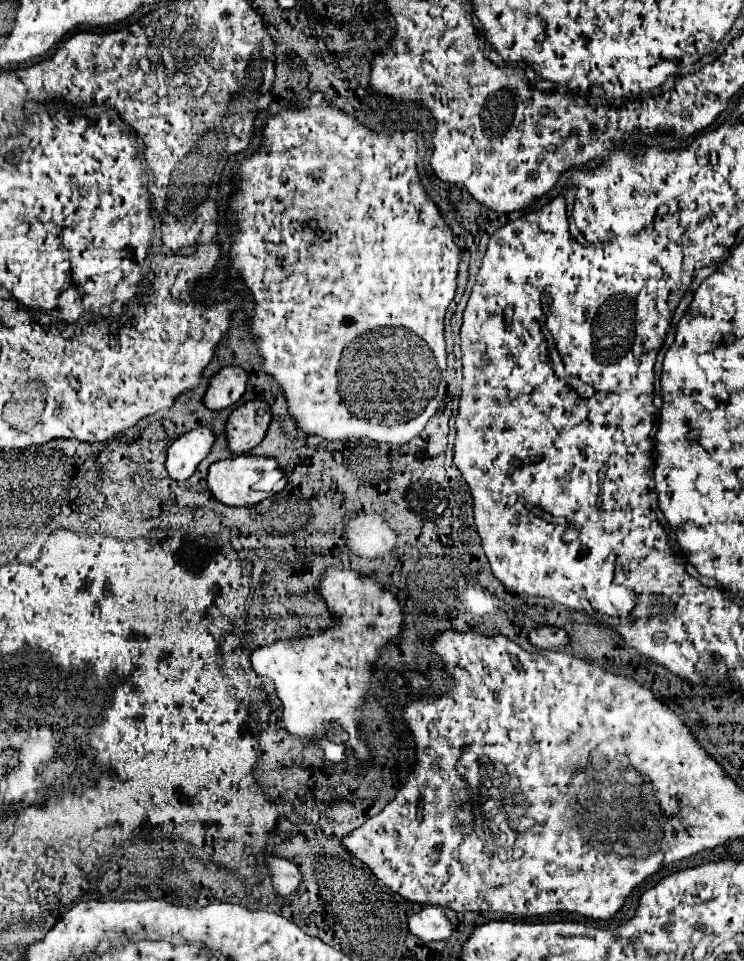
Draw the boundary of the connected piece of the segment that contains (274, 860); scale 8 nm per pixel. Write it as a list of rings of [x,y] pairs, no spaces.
[[[267,856],[265,864],[269,868],[273,888],[279,896],[289,898],[291,894],[295,894],[299,890],[301,882],[303,882],[303,876],[293,862],[289,862],[285,858],[279,858],[279,856]]]

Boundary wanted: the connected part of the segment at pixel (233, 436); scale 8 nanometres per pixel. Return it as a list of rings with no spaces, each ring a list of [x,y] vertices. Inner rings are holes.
[[[253,400],[253,402],[241,404],[231,412],[225,424],[227,448],[233,454],[247,454],[263,440],[269,422],[271,422],[271,410],[265,402]],[[259,410],[265,410],[265,412],[259,414]]]

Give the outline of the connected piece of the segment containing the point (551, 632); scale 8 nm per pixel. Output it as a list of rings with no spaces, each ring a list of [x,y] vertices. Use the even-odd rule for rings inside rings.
[[[543,626],[537,628],[529,634],[529,640],[533,646],[549,650],[549,648],[561,648],[561,646],[569,646],[569,636],[565,630],[555,628],[555,626]]]

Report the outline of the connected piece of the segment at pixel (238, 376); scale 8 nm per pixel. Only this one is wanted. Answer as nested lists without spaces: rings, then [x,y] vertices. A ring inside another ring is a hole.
[[[239,366],[221,368],[209,380],[209,386],[207,386],[207,392],[203,398],[205,408],[223,410],[223,408],[235,404],[243,396],[245,384],[247,384],[247,374]]]

